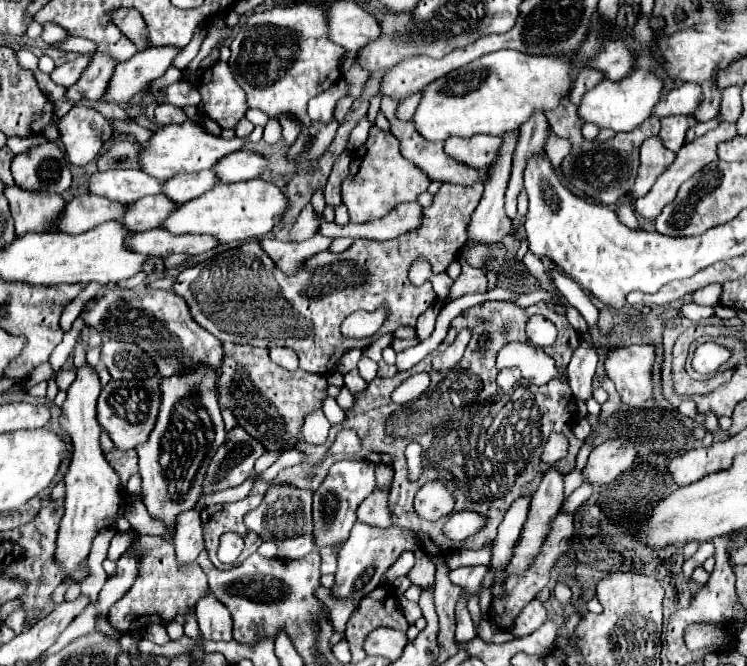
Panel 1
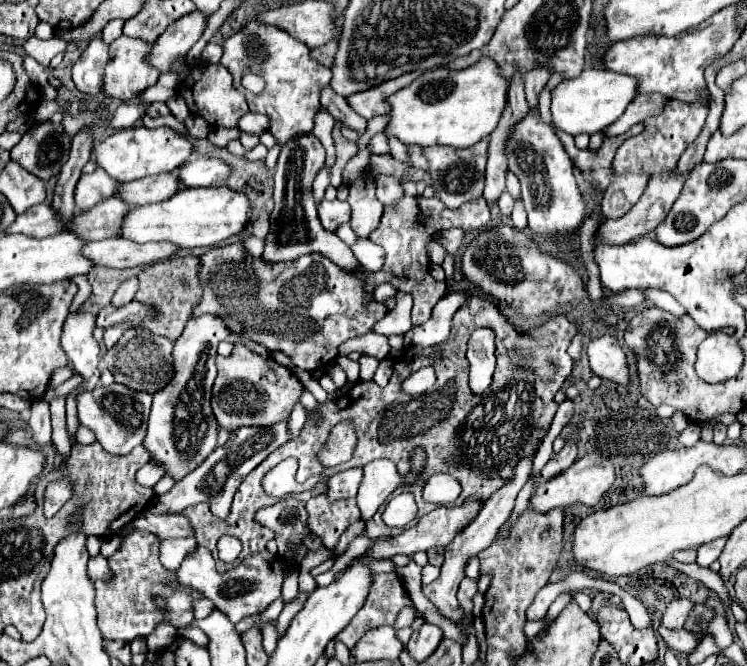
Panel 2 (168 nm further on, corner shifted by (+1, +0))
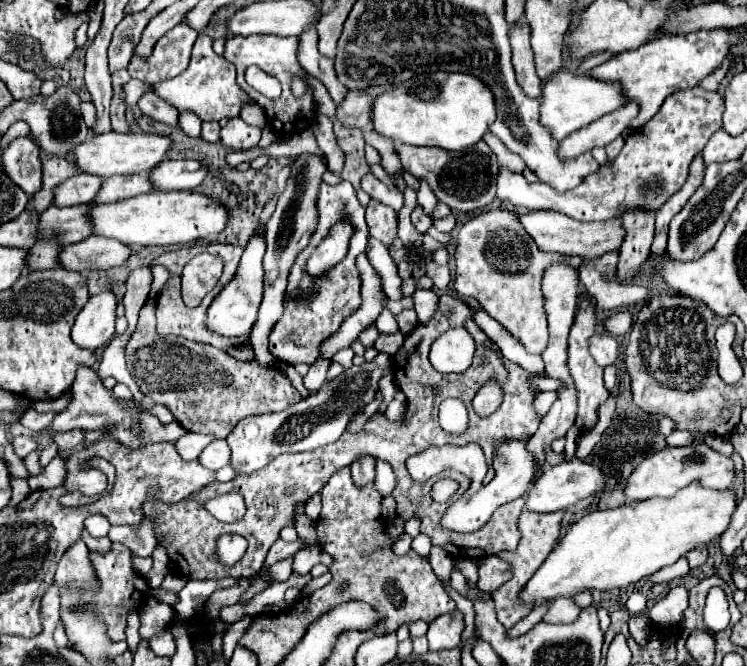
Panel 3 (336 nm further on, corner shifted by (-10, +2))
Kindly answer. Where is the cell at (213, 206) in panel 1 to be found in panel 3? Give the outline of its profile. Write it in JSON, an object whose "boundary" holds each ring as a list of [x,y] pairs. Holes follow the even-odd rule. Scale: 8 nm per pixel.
{"boundary":[[[156,190],[128,200],[92,204],[88,210],[92,234],[114,238],[126,246],[168,246],[188,244],[198,238],[216,236],[228,222],[228,210],[218,202],[198,192],[164,192]]]}

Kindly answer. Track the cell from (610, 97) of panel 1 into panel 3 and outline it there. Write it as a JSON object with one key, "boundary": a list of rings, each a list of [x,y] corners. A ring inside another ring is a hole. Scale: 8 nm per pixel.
{"boundary":[[[556,72],[552,78],[548,78],[542,84],[542,96],[540,96],[540,124],[552,132],[552,138],[562,142],[572,132],[584,128],[586,124],[592,124],[600,116],[614,112],[616,108],[624,106],[624,96],[620,92],[618,82],[600,82],[592,80],[588,76],[578,76],[572,72]]]}

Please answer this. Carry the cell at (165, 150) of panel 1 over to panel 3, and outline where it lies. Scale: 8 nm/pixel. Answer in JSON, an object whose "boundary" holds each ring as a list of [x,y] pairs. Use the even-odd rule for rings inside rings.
{"boundary":[[[104,132],[94,134],[92,138],[78,144],[72,152],[68,152],[68,160],[74,160],[80,172],[94,174],[94,176],[114,176],[114,174],[144,174],[158,166],[170,148],[168,136],[160,134],[146,134],[146,132],[132,132],[132,134],[118,134],[118,132]]]}

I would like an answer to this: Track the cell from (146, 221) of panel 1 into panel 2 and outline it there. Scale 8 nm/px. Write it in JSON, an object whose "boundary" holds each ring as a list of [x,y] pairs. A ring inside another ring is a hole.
{"boundary":[[[107,198],[99,202],[95,208],[83,212],[75,218],[73,232],[87,242],[91,240],[105,240],[117,236],[117,226],[121,226],[121,214],[125,210],[133,210],[127,202],[119,202],[119,198]]]}

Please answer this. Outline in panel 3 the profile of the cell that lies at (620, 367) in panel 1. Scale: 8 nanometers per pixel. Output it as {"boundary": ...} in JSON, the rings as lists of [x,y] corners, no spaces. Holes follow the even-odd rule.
{"boundary":[[[598,332],[588,340],[588,352],[600,366],[610,366],[618,360],[618,342],[608,332]]]}

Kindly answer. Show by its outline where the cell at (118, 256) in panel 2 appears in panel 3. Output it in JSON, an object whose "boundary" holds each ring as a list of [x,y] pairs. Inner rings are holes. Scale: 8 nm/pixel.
{"boundary":[[[90,236],[86,238],[84,242],[76,242],[76,244],[70,244],[70,246],[64,246],[60,250],[60,264],[64,270],[74,270],[74,272],[82,272],[82,270],[108,270],[108,268],[114,268],[114,266],[122,266],[130,254],[134,250],[130,250],[128,246],[116,242],[116,240],[110,240],[110,238],[102,238],[102,236]]]}

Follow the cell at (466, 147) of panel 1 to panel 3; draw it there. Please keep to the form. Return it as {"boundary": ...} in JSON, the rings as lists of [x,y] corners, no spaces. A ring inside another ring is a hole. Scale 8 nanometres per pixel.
{"boundary":[[[482,140],[460,152],[444,152],[442,148],[414,148],[406,144],[394,144],[394,152],[402,162],[402,170],[408,170],[414,178],[428,182],[436,198],[454,212],[476,212],[488,206],[496,196],[496,176],[500,166],[496,154],[492,154],[488,144]]]}

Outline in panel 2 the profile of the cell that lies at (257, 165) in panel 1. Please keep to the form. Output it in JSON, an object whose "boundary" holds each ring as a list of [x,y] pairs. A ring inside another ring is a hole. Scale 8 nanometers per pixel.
{"boundary":[[[191,158],[181,166],[179,178],[189,188],[225,186],[231,172],[231,166],[219,158]]]}

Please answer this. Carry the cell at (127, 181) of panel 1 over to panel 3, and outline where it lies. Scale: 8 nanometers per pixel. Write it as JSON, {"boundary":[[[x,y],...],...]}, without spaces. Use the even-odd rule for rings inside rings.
{"boundary":[[[78,174],[54,188],[54,206],[76,206],[76,204],[90,204],[100,188],[104,178],[92,174]]]}

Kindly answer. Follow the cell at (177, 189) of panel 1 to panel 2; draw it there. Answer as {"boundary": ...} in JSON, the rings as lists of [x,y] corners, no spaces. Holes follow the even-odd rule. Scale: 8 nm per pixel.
{"boundary":[[[169,172],[169,174],[157,174],[157,176],[125,182],[121,184],[117,198],[133,206],[145,206],[153,202],[163,202],[165,198],[171,198],[173,194],[177,194],[177,190],[183,190],[183,188],[185,186],[177,178],[177,172],[175,174]]]}

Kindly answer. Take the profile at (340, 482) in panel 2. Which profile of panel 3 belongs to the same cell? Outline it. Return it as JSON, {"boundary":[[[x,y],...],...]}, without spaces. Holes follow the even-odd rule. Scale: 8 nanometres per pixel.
{"boundary":[[[360,456],[360,460],[354,460],[354,464],[350,464],[352,480],[356,486],[364,486],[374,480],[374,462],[376,458],[372,456]]]}

